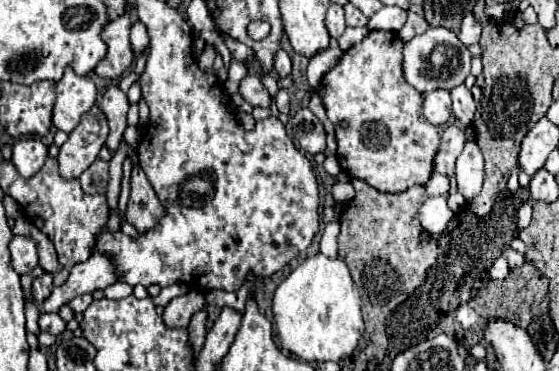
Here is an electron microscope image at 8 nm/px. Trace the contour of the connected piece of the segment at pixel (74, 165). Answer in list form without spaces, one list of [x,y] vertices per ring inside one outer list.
[[[93,106],[89,112],[81,116],[81,122],[69,134],[69,140],[59,148],[57,162],[61,178],[79,178],[81,172],[87,170],[91,162],[97,158],[99,150],[107,140],[107,134],[109,128],[105,114],[97,106]]]

